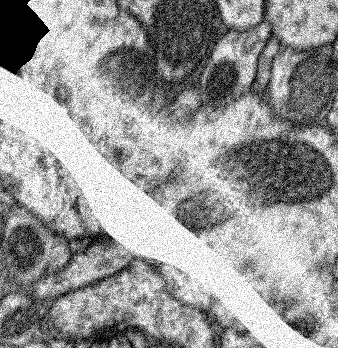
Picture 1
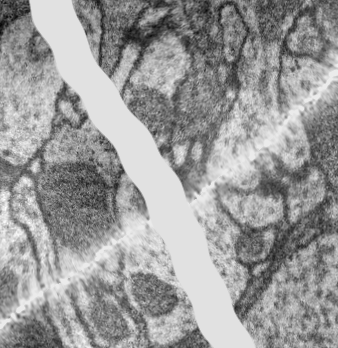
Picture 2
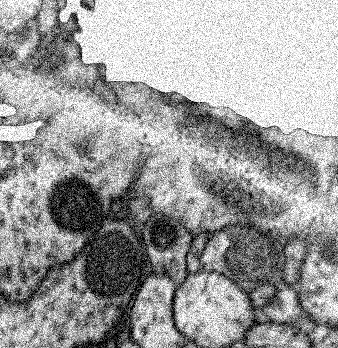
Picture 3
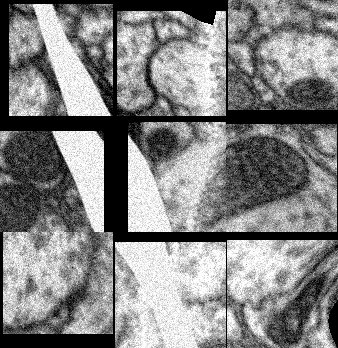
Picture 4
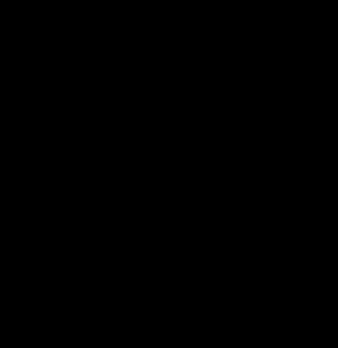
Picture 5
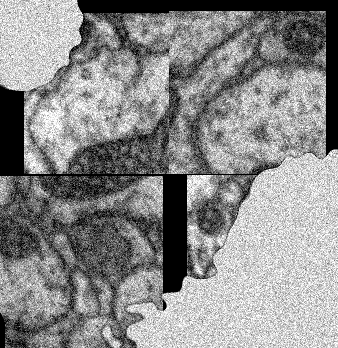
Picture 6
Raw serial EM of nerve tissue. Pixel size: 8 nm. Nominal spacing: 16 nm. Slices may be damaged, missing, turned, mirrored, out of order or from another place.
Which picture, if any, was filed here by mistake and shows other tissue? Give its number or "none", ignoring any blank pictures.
2

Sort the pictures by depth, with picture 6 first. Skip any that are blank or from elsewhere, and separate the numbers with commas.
6, 4, 1, 3

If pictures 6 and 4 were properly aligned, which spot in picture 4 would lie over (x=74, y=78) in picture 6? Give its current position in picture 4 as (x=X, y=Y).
(x=297, y=273)

